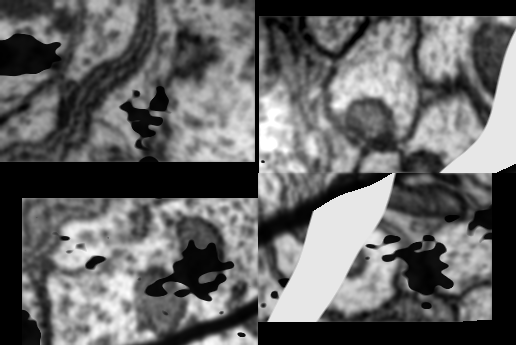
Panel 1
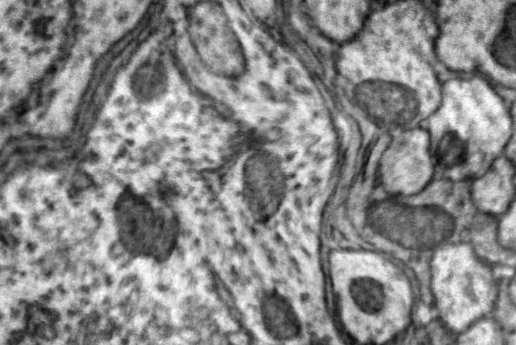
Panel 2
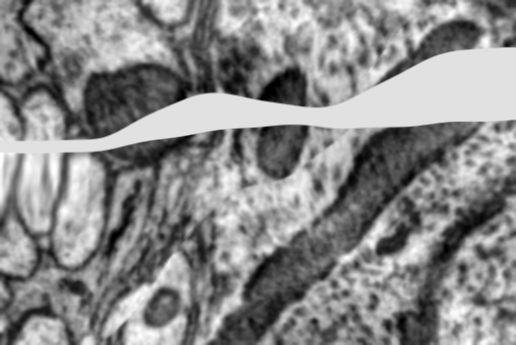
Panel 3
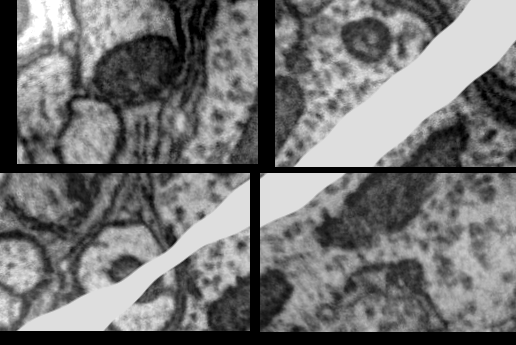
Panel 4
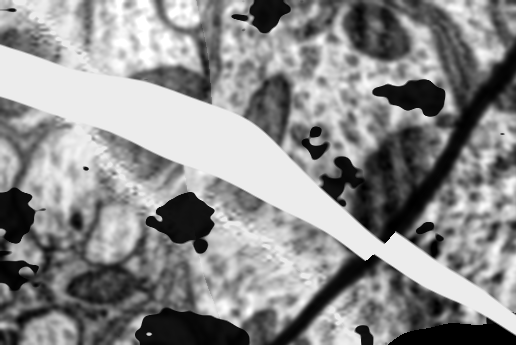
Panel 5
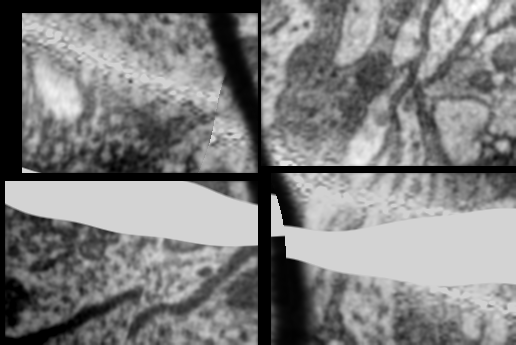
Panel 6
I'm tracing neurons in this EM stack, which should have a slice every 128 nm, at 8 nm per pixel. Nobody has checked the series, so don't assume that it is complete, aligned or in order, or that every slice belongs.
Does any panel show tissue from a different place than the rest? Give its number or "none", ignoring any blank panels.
6

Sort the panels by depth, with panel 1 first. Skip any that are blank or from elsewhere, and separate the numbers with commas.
1, 2, 5, 4, 3

